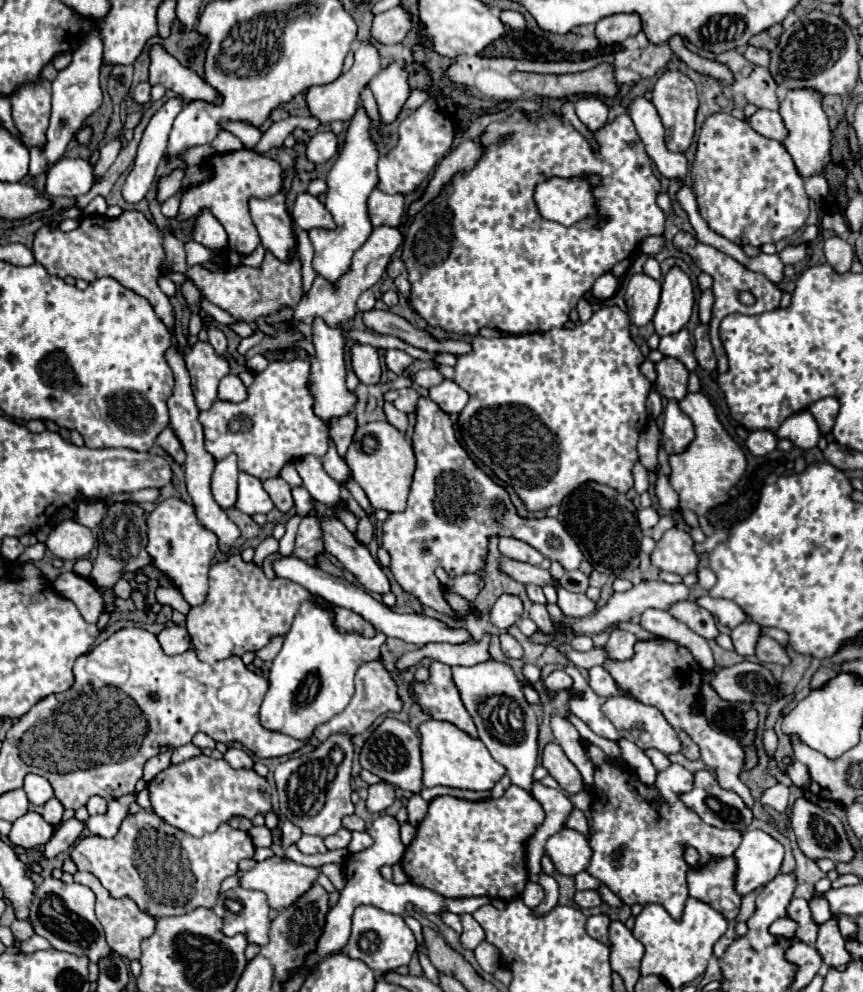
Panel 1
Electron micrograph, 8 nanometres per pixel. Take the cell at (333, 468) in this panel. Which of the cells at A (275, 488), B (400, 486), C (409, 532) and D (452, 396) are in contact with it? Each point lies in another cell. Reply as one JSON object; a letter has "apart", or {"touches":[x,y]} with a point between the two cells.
{"A":"apart","B":{"touches":[349,467]},"C":"apart","D":"apart"}

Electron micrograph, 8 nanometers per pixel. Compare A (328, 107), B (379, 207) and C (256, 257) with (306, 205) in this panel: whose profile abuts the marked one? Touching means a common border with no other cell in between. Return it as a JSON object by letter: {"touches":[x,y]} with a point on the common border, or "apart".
{"A":"apart","B":"apart","C":"apart"}

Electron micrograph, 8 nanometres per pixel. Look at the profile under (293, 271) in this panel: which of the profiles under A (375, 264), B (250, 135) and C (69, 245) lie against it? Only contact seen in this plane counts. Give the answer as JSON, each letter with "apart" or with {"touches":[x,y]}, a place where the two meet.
{"A":{"touches":[299,300]},"B":"apart","C":{"touches":[163,250]}}

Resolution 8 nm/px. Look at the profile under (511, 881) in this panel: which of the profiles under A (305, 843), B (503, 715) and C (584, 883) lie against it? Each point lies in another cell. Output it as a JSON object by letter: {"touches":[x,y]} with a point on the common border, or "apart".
{"A":"apart","B":{"touches":[521,788]},"C":"apart"}

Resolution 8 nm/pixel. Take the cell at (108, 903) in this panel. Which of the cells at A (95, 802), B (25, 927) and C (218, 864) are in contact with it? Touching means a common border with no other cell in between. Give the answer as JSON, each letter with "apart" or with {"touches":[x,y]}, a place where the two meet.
{"A":"apart","B":"apart","C":{"touches":[116,897]}}

